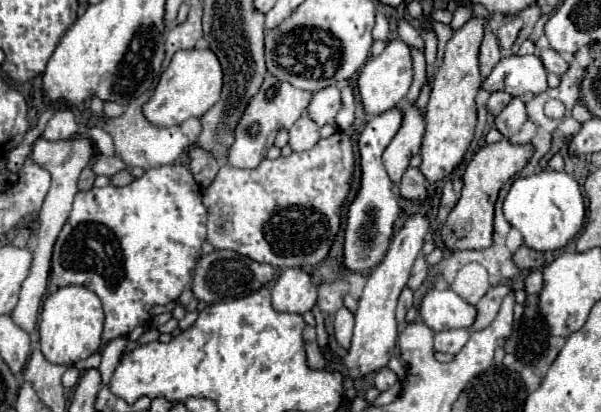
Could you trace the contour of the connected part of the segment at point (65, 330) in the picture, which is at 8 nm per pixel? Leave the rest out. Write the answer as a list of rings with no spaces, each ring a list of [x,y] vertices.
[[[62,286],[44,300],[42,314],[40,314],[40,328],[38,328],[40,330],[40,350],[54,364],[74,364],[76,360],[86,360],[102,344],[102,324],[104,324],[102,302],[92,290],[88,290],[86,286]]]

